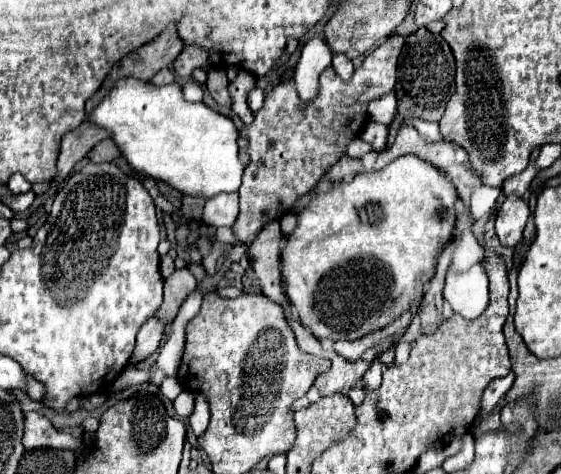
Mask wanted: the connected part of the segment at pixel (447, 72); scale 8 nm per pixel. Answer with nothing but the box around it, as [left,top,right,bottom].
[388,27,454,145]

